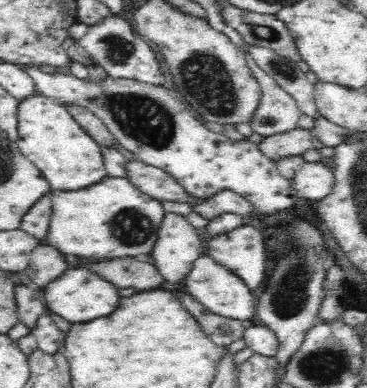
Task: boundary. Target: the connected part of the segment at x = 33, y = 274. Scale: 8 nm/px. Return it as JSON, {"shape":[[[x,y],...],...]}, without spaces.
{"shape":[[[40,246],[38,250],[34,250],[32,260],[26,268],[26,274],[30,276],[30,280],[36,286],[44,288],[44,286],[48,286],[48,282],[56,280],[66,270],[66,266],[68,264],[65,259],[62,260],[58,250],[50,248],[50,246]]]}

